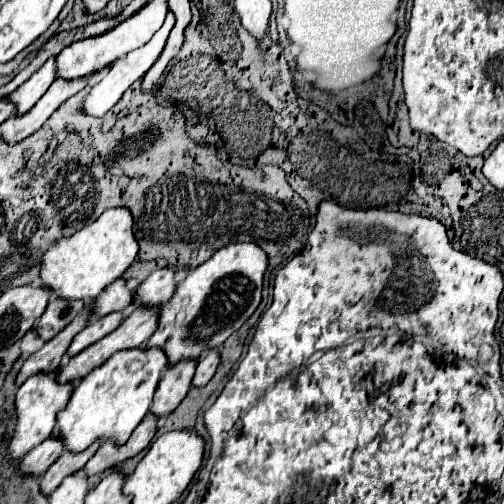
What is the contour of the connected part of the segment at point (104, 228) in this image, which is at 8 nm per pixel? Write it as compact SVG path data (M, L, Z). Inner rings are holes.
M126 209L104 211L100 219L82 227L72 237L60 237L50 245L50 249L42 255L42 261L40 261L42 287L50 289L58 299L66 299L66 301L96 299L106 289L106 285L116 281L134 263L136 255L138 255L138 245L132 233L132 215Z

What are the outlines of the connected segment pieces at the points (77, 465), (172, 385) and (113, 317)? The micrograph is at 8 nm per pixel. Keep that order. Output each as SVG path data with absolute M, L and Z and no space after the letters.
M92 445L92 449L86 449L80 455L72 455L72 453L62 453L56 463L48 469L48 473L44 473L44 477L40 479L40 493L42 495L50 495L68 475L74 475L76 471L80 471L86 461L96 453L98 445Z
M182 361L180 365L174 365L164 373L154 395L154 403L150 409L152 415L160 419L176 411L176 407L180 405L180 401L186 397L190 389L194 367L196 367L196 361Z
M110 313L108 317L100 317L96 321L90 321L72 341L72 345L68 347L66 355L68 357L74 357L76 353L80 353L82 349L86 349L88 345L100 341L102 337L106 337L108 333L112 333L120 323L122 323L122 313Z

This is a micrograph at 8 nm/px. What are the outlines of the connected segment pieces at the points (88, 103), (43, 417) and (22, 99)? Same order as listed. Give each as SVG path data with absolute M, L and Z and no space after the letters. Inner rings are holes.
M168 13L164 25L154 33L154 37L152 37L144 47L140 47L140 49L128 53L128 57L118 59L118 61L110 67L110 71L106 73L106 77L100 77L100 79L92 85L90 93L86 95L86 99L84 99L84 103L82 103L82 111L84 111L86 115L92 115L92 117L102 117L102 115L106 115L106 113L118 103L118 99L126 93L126 89L128 89L134 81L138 81L138 79L152 67L152 63L158 59L158 55L162 53L162 49L164 49L164 45L166 45L166 37L168 37L168 33L170 33L170 29L172 29L172 23L174 23L174 17L172 17L172 13Z
M50 373L48 377L30 377L14 397L16 407L16 427L6 447L6 457L12 461L22 459L30 449L40 445L44 439L52 435L52 429L56 425L56 413L58 409L64 409L64 401L68 401L68 393L72 393L74 385L60 385L56 383L56 373Z
M50 57L38 73L34 73L26 83L22 83L14 93L8 95L8 101L14 105L12 115L26 115L36 105L36 101L46 93L48 85L54 81L54 63L56 57Z

